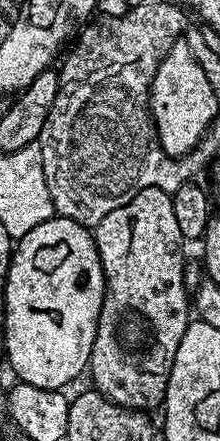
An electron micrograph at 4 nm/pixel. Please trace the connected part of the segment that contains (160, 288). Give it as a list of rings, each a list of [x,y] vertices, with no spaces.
[[[146,187],[133,197],[133,201],[125,201],[121,209],[113,209],[113,213],[105,213],[101,221],[93,228],[97,253],[101,257],[101,269],[107,282],[107,288],[103,294],[103,304],[99,314],[99,324],[97,325],[97,337],[93,341],[91,350],[91,361],[89,364],[89,376],[93,382],[94,390],[100,395],[110,399],[111,402],[122,407],[131,407],[135,411],[144,413],[150,412],[150,407],[158,408],[167,397],[167,386],[169,385],[169,373],[173,369],[173,361],[177,357],[177,345],[181,345],[181,337],[185,335],[188,323],[193,319],[193,307],[189,302],[189,287],[187,291],[187,279],[183,276],[183,259],[179,256],[179,250],[185,246],[185,240],[181,233],[181,228],[177,225],[177,216],[173,213],[173,201],[168,192],[157,189],[156,187]]]

